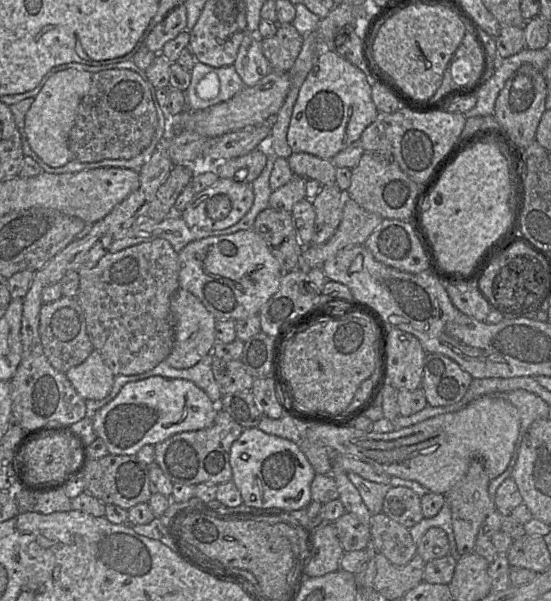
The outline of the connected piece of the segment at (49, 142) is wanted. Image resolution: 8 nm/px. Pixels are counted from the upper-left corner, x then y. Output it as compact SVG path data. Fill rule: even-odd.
M66 68L52 74L25 116L24 130L31 149L50 167L61 167L71 160L68 137L75 123L79 104L91 87L92 73L74 68Z

